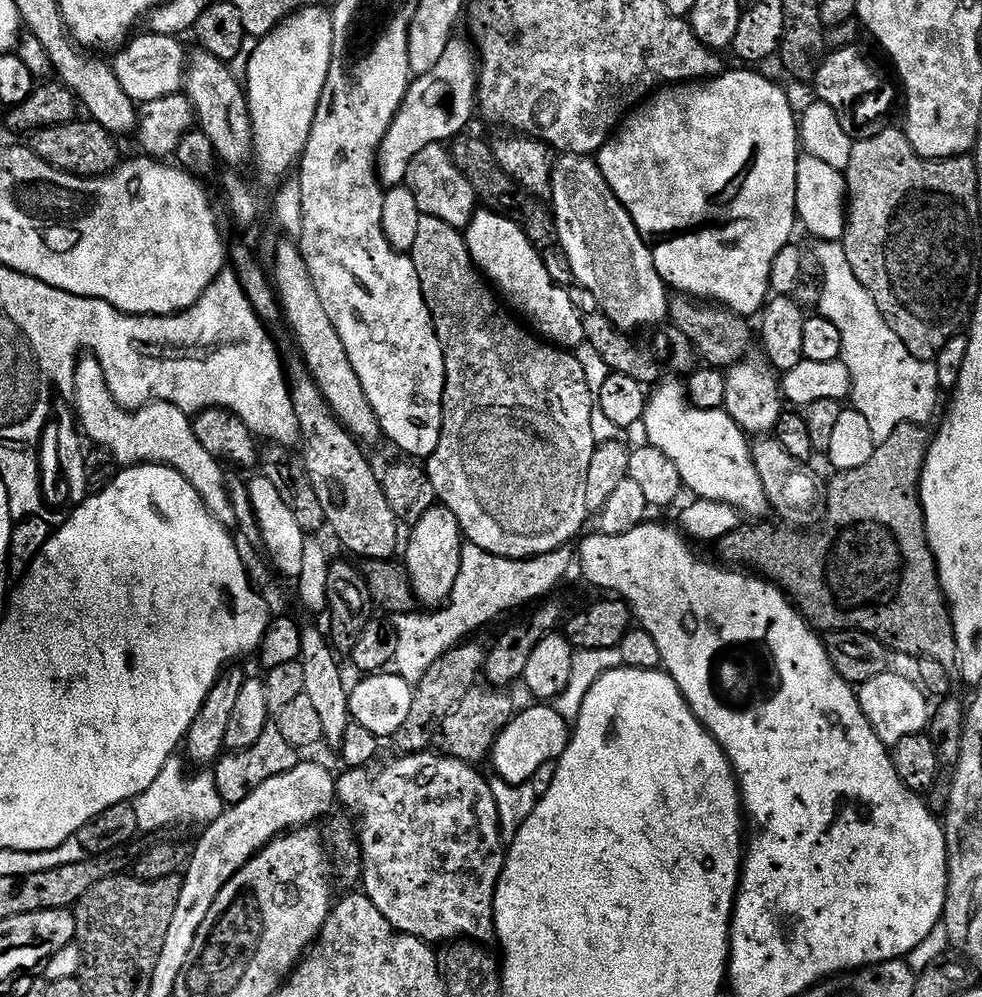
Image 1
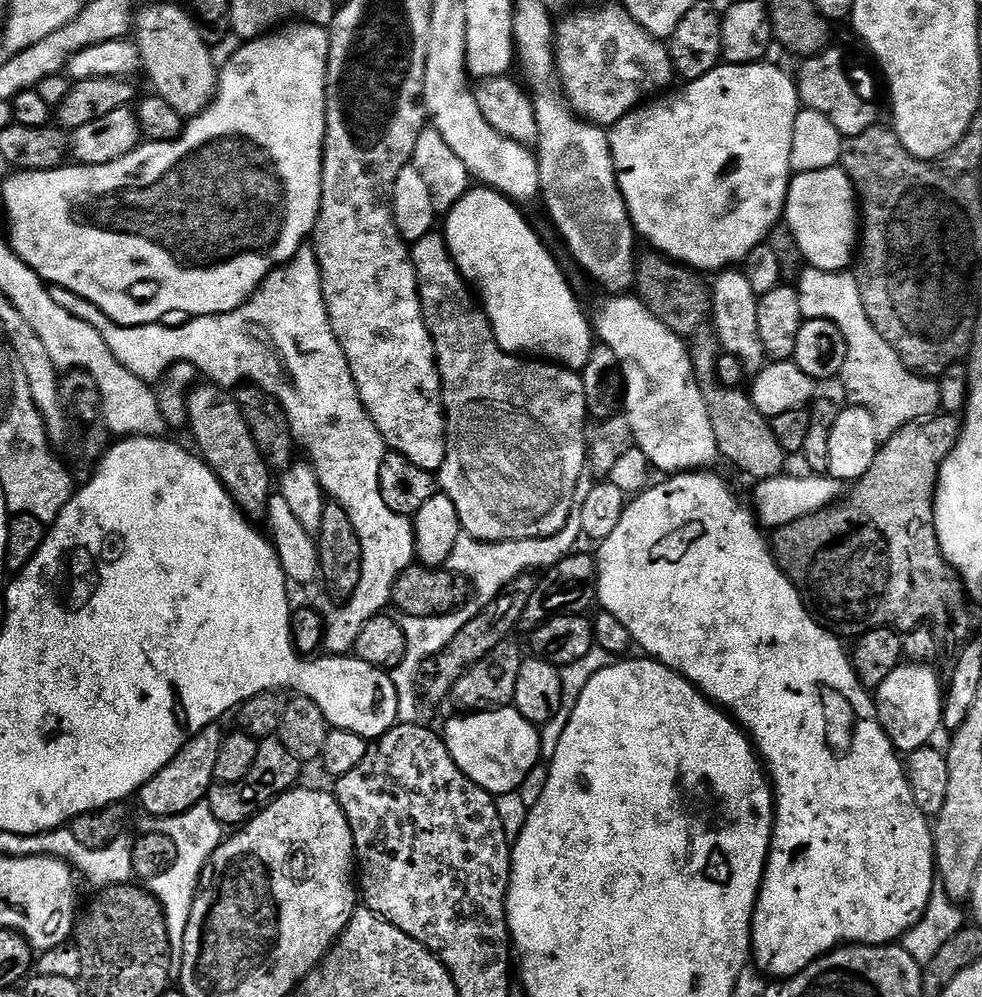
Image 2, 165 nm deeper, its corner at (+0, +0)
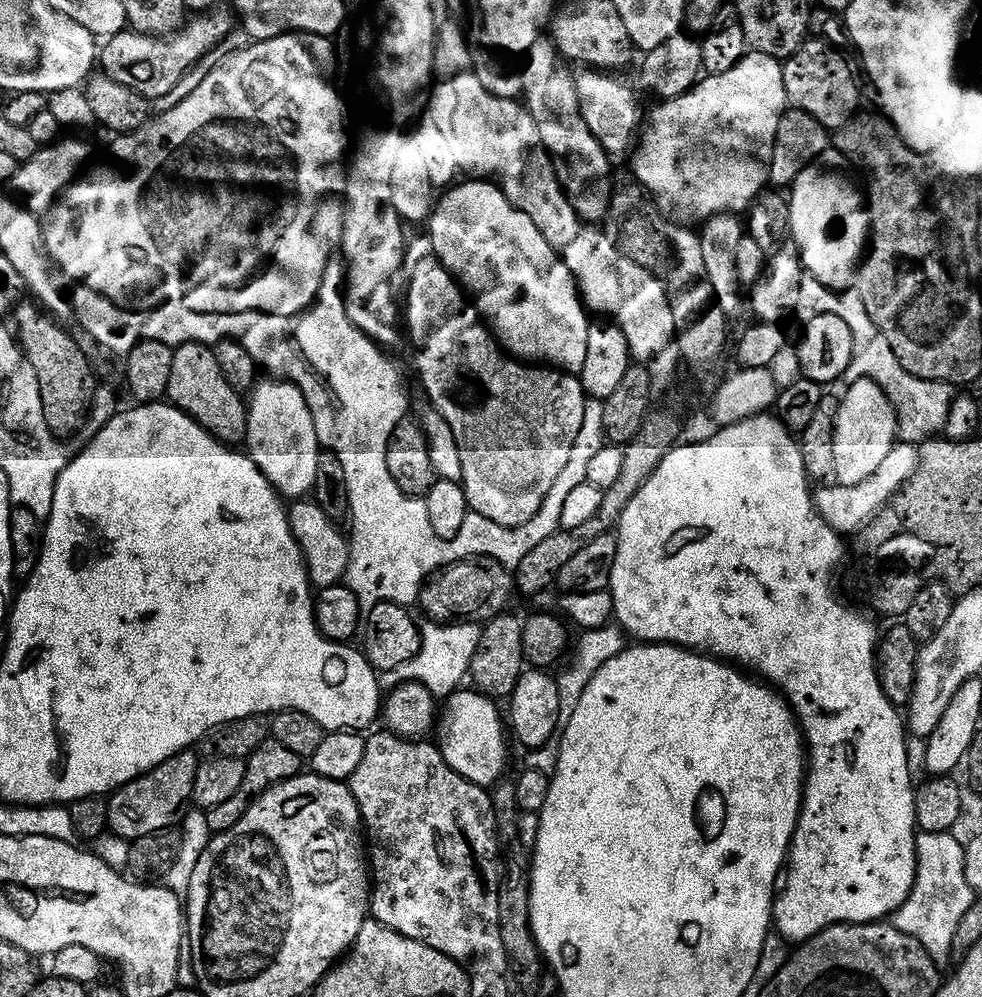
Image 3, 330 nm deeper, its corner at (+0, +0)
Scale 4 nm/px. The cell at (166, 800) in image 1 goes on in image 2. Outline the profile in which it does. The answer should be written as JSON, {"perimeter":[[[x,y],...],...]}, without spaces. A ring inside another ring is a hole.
{"perimeter":[[[206,802],[199,803],[182,815],[171,817],[144,816],[140,822],[139,831],[142,834],[160,833],[166,835],[175,844],[176,856],[174,866],[160,874],[156,879],[146,882],[148,891],[163,906],[164,916],[167,922],[168,941],[171,950],[168,957],[171,960],[169,979],[179,981],[182,970],[182,958],[184,957],[185,934],[189,926],[190,911],[193,910],[193,902],[202,884],[202,872],[209,865],[213,853],[217,851],[224,840],[224,826],[218,822]]]}

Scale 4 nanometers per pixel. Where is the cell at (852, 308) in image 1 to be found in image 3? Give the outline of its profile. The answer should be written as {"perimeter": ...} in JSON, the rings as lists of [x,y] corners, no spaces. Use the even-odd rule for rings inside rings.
{"perimeter":[[[805,278],[800,283],[799,300],[794,309],[795,319],[798,318],[799,323],[805,324],[814,318],[832,316],[850,326],[850,334],[854,338],[854,354],[848,367],[847,379],[852,382],[871,380],[888,395],[889,402],[896,409],[898,436],[903,443],[919,446],[925,440],[939,437],[946,426],[946,414],[950,414],[954,399],[953,385],[919,380],[910,375],[898,362],[894,350],[890,350],[890,342],[886,342],[878,326],[870,322],[870,314],[866,314],[859,295],[844,295],[848,294],[837,294],[833,289],[822,287],[816,280]]]}

